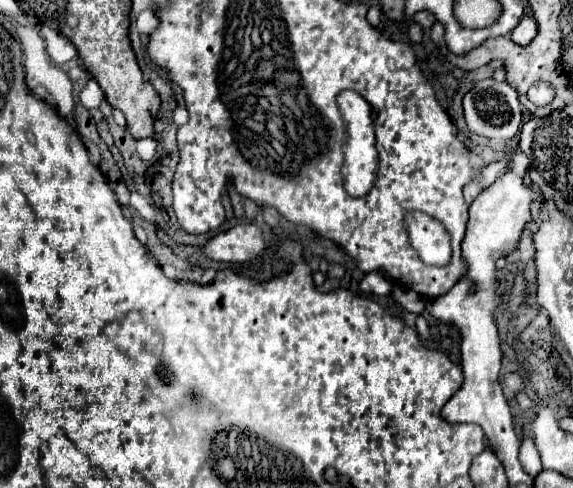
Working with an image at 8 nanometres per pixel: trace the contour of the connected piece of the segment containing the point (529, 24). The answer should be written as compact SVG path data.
M524 16L520 20L520 24L516 26L516 30L512 30L512 40L520 46L528 46L532 42L532 38L536 36L536 22L532 16Z

